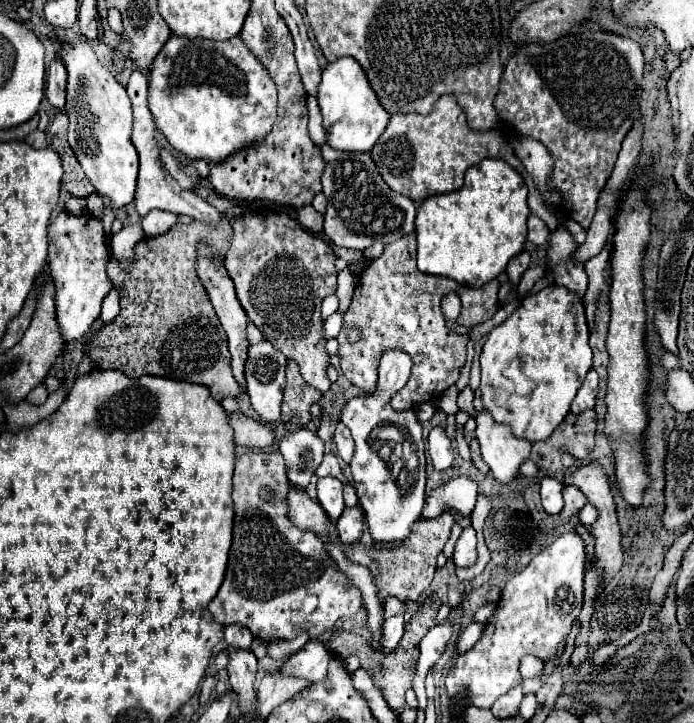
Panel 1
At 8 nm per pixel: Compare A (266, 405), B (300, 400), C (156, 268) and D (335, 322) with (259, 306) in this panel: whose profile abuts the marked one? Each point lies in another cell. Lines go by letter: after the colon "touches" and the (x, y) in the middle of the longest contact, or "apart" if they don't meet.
A: touches (277, 348)
B: touches (303, 378)
C: touches (232, 237)
D: touches (322, 331)

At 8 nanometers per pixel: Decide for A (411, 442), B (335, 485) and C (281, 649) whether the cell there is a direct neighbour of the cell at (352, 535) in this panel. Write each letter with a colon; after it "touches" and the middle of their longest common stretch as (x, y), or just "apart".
A: touches (363, 512)
B: touches (341, 514)
C: apart

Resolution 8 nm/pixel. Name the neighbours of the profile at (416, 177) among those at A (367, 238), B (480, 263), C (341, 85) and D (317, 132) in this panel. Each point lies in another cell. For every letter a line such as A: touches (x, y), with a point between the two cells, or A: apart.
A: touches (387, 184)
B: touches (466, 171)
C: touches (381, 134)
D: apart

